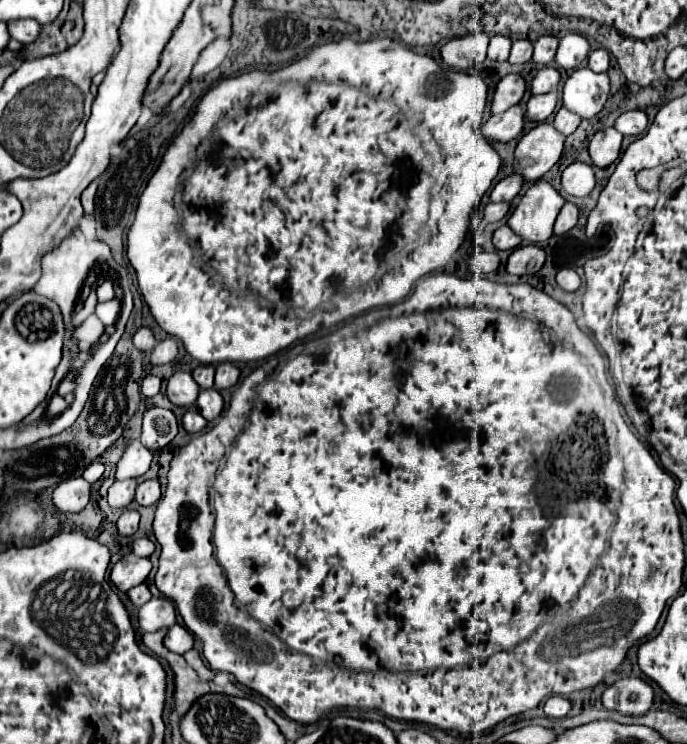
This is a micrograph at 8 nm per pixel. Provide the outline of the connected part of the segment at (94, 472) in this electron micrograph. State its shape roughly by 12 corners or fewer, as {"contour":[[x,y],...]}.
{"contour":[[92,462],[84,470],[84,478],[94,484],[102,478],[104,464]]}

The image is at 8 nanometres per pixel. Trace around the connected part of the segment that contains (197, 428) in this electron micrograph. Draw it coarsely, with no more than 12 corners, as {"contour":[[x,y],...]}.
{"contour":[[198,410],[184,414],[182,426],[188,434],[196,434],[208,426]]}

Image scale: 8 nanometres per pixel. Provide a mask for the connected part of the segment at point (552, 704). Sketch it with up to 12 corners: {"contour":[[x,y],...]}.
{"contour":[[548,698],[544,714],[564,718],[570,710],[566,698]]}

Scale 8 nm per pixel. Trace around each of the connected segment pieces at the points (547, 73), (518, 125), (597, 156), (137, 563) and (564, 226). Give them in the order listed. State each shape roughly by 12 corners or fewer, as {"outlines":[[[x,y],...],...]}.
{"outlines":[[[542,68],[532,80],[532,94],[556,90],[560,72]],[[514,106],[482,126],[490,140],[510,142],[524,128],[524,112]],[[616,128],[596,132],[588,146],[594,166],[620,156],[624,136]],[[126,554],[114,564],[110,580],[118,590],[146,582],[148,558]],[[566,202],[556,218],[554,234],[566,234],[578,222],[578,208]]]}

